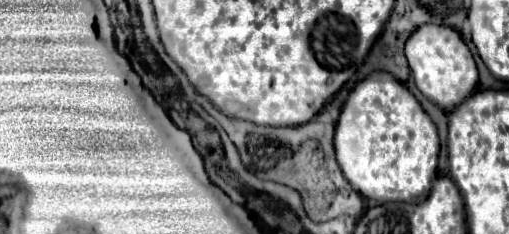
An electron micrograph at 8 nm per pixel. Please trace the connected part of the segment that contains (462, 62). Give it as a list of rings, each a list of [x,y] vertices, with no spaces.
[[[433,23],[419,27],[419,31],[415,31],[415,35],[411,35],[407,41],[405,57],[409,61],[417,89],[447,113],[475,91],[475,85],[479,81],[475,59],[469,47],[463,43],[461,35],[451,27],[439,27]]]

